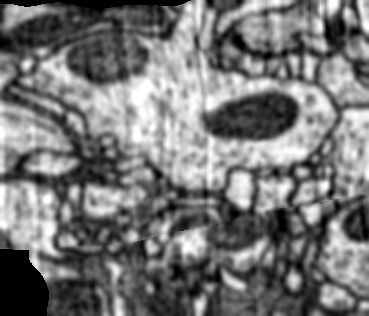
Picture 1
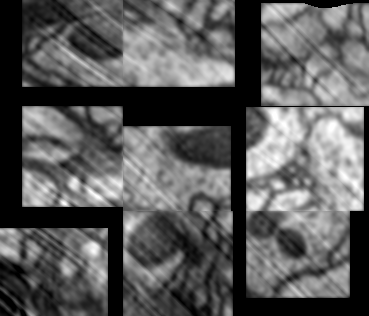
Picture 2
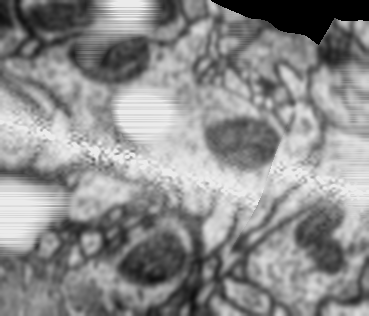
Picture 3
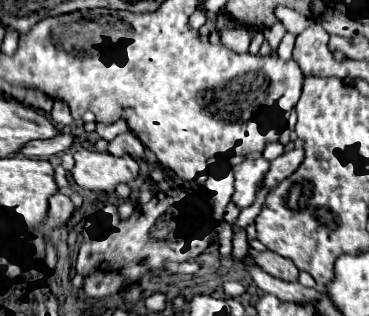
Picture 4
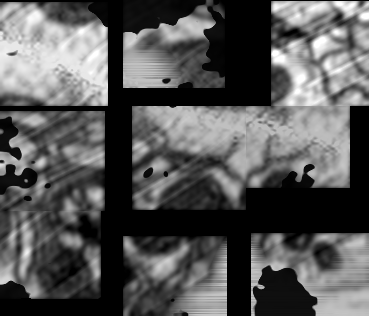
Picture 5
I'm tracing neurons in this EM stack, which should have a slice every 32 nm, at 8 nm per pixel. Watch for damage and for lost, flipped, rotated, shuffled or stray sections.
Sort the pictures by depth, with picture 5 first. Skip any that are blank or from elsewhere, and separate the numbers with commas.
5, 2, 1, 4, 3

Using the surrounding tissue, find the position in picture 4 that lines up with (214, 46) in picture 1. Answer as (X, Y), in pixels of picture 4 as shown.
(208, 23)

